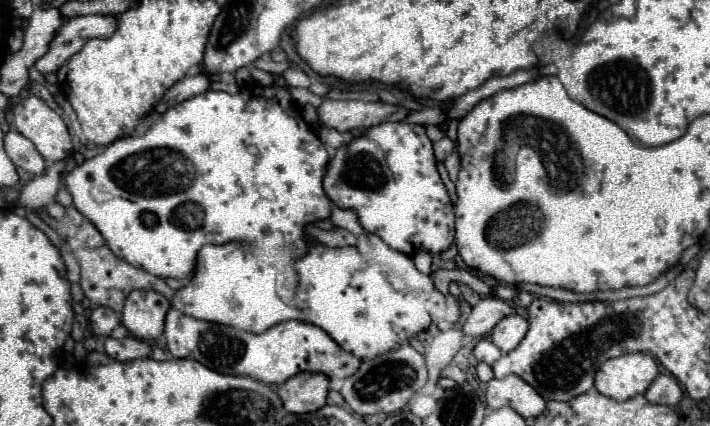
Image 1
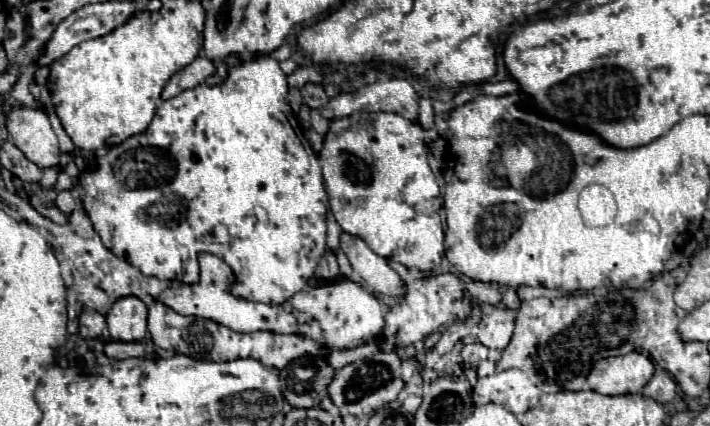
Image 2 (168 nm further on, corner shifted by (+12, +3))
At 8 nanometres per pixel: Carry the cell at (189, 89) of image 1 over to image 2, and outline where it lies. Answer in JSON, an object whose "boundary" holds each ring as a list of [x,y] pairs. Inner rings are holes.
{"boundary":[[[198,56],[190,66],[186,66],[180,74],[174,76],[174,80],[170,80],[170,84],[166,86],[166,94],[176,94],[180,90],[192,88],[202,84],[210,74],[214,72],[214,64],[210,56]]]}

